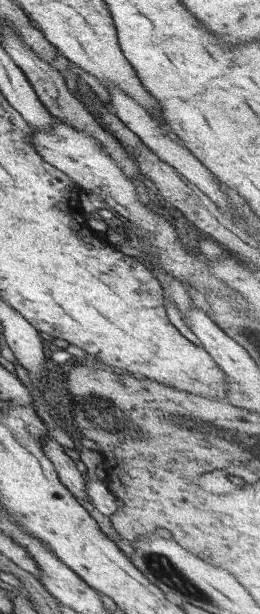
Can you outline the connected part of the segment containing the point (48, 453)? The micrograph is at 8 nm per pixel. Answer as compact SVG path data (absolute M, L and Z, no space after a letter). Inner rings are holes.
M46 437L43 440L42 454L50 460L58 480L66 487L66 490L70 491L75 499L78 501L87 500L84 477L76 470L74 462L64 454L62 446L54 439Z

